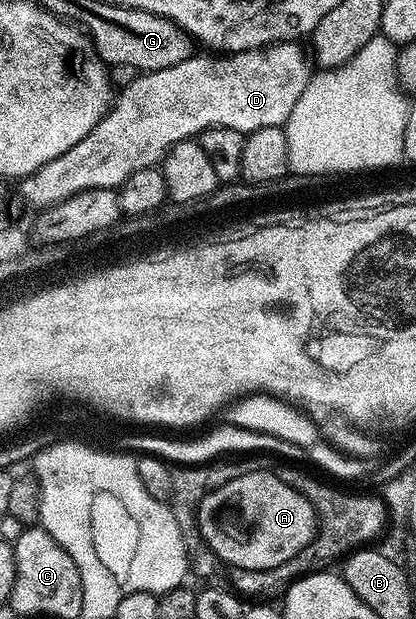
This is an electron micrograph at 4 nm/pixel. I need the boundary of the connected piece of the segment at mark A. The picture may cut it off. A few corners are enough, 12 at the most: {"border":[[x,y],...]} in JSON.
{"border":[[273,471],[199,501],[204,543],[269,569],[315,538],[315,506]]}

